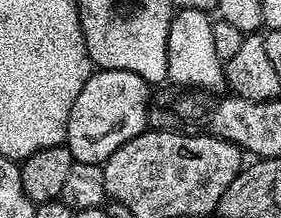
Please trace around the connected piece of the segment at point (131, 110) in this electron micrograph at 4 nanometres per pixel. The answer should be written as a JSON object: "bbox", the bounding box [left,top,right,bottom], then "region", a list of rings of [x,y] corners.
{"bbox":[65,69,150,165],"region":[[[103,69],[90,73],[87,83],[83,83],[83,91],[79,91],[79,99],[75,99],[75,107],[71,107],[65,132],[74,161],[101,165],[123,143],[144,133],[150,124],[149,92],[149,82],[131,71]]]}

